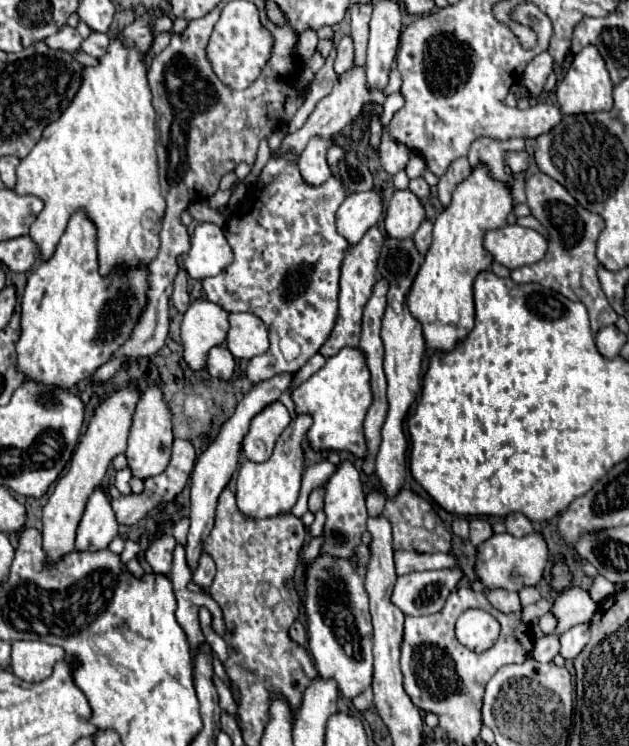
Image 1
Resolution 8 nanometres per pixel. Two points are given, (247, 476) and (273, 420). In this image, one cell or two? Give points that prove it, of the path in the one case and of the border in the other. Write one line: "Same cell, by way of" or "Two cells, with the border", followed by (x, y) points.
Two cells, with the border (245, 458), (255, 462), (267, 461), (273, 453), (276, 441), (284, 432), (284, 429), (290, 425), (293, 416)

